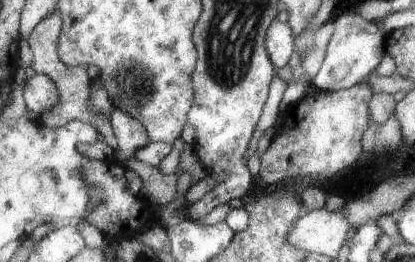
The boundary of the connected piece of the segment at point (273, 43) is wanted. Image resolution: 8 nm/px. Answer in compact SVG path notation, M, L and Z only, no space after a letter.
M272 22L270 28L266 30L266 52L270 56L270 62L274 64L276 70L288 64L290 54L296 50L294 48L294 30L284 24L284 22Z

